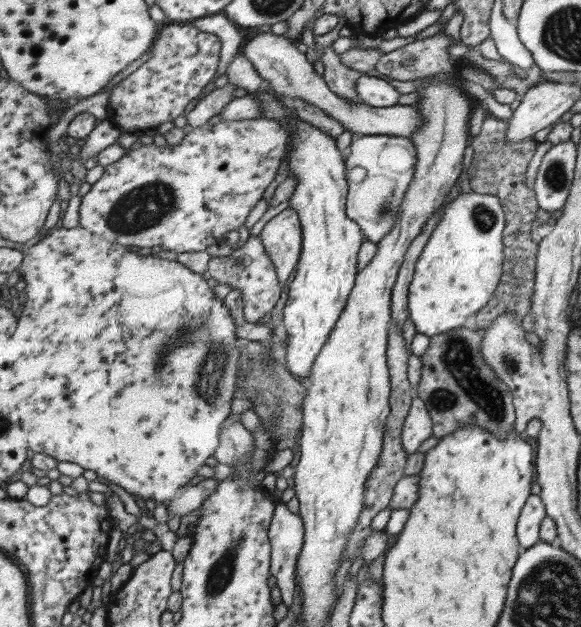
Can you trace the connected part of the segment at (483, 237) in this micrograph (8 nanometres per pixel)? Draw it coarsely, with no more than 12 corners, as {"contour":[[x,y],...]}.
{"contour":[[492,193],[446,206],[407,309],[429,337],[470,325],[503,271]]}

